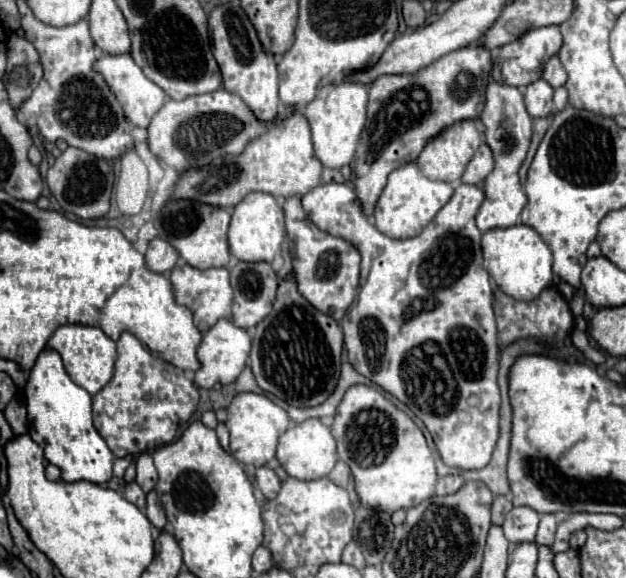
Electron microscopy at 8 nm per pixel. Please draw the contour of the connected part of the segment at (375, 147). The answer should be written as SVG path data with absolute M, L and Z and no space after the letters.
M477 43L451 51L413 75L381 75L373 81L369 87L367 123L355 151L351 177L355 195L361 201L361 207L365 207L367 217L373 215L387 177L397 169L397 163L401 167L415 161L425 143L439 135L447 125L477 117L489 73L491 55Z

